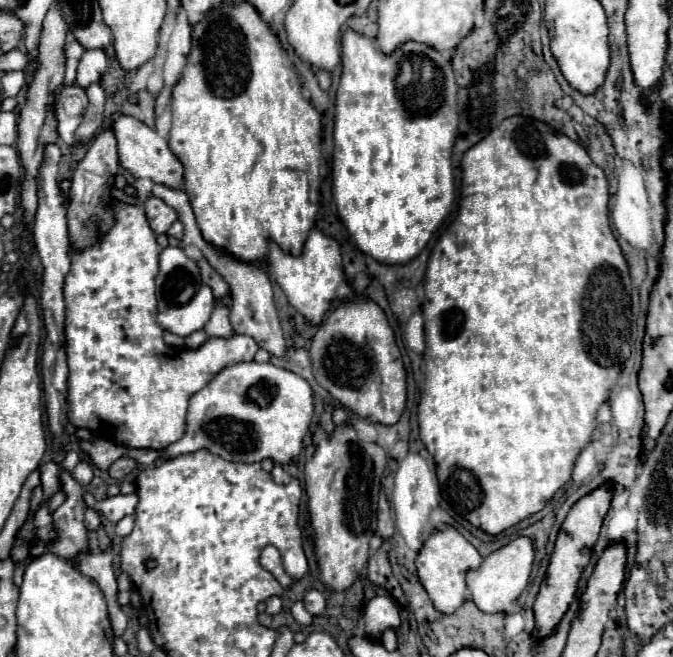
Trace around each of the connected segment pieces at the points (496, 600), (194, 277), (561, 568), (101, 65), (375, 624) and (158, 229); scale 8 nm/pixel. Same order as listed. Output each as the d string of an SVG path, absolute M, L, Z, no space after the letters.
M517 537L507 545L503 545L501 549L487 555L481 567L471 569L467 573L467 587L471 591L471 599L475 601L475 605L485 613L503 613L527 587L531 577L533 557L535 557L535 549L529 537Z
M165 247L159 255L159 275L157 275L157 307L159 317L157 323L161 329L171 331L179 337L189 337L191 333L203 329L213 311L213 293L207 285L203 285L199 277L199 267L193 259L189 259L181 247Z
M611 481L603 483L601 487L593 489L591 493L583 495L567 513L563 525L561 525L561 533L557 535L555 541L555 549L549 561L549 569L547 575L541 583L537 601L535 601L535 635L537 637L547 637L553 633L555 625L561 621L563 613L567 611L569 603L575 599L575 591L577 591L577 581L583 573L583 569L587 567L589 559L591 559L591 549L595 545L595 541L599 539L599 531L601 531L601 523L607 515L607 509L611 505L613 499L613 485Z
M85 49L79 67L77 67L77 85L89 87L91 83L97 83L101 75L107 69L107 57L103 49Z
M387 593L373 597L363 611L365 621L365 633L373 639L379 639L385 629L399 629L401 627L401 615L399 607Z
M149 197L145 201L145 213L147 213L147 221L155 233L165 233L171 227L171 223L177 221L175 209L165 205L157 197Z

